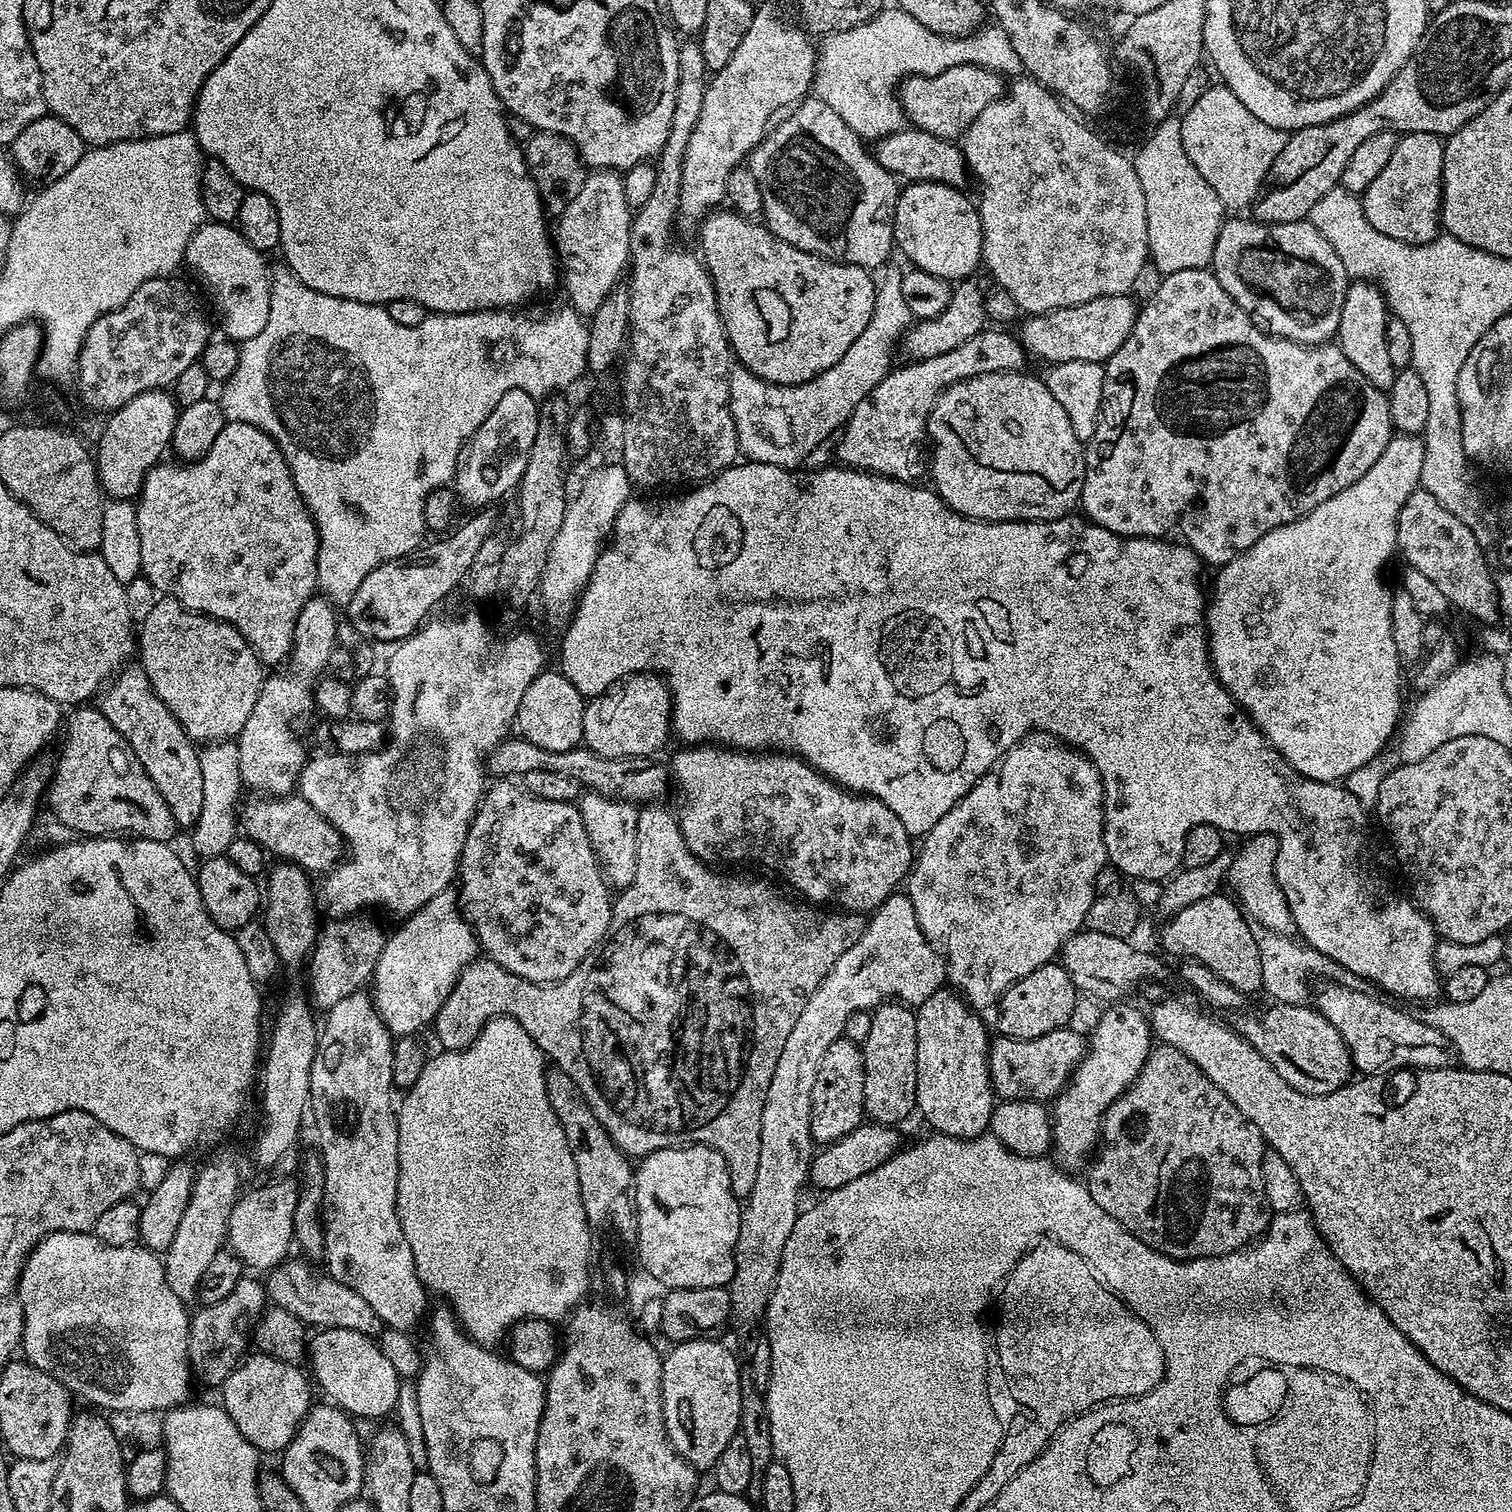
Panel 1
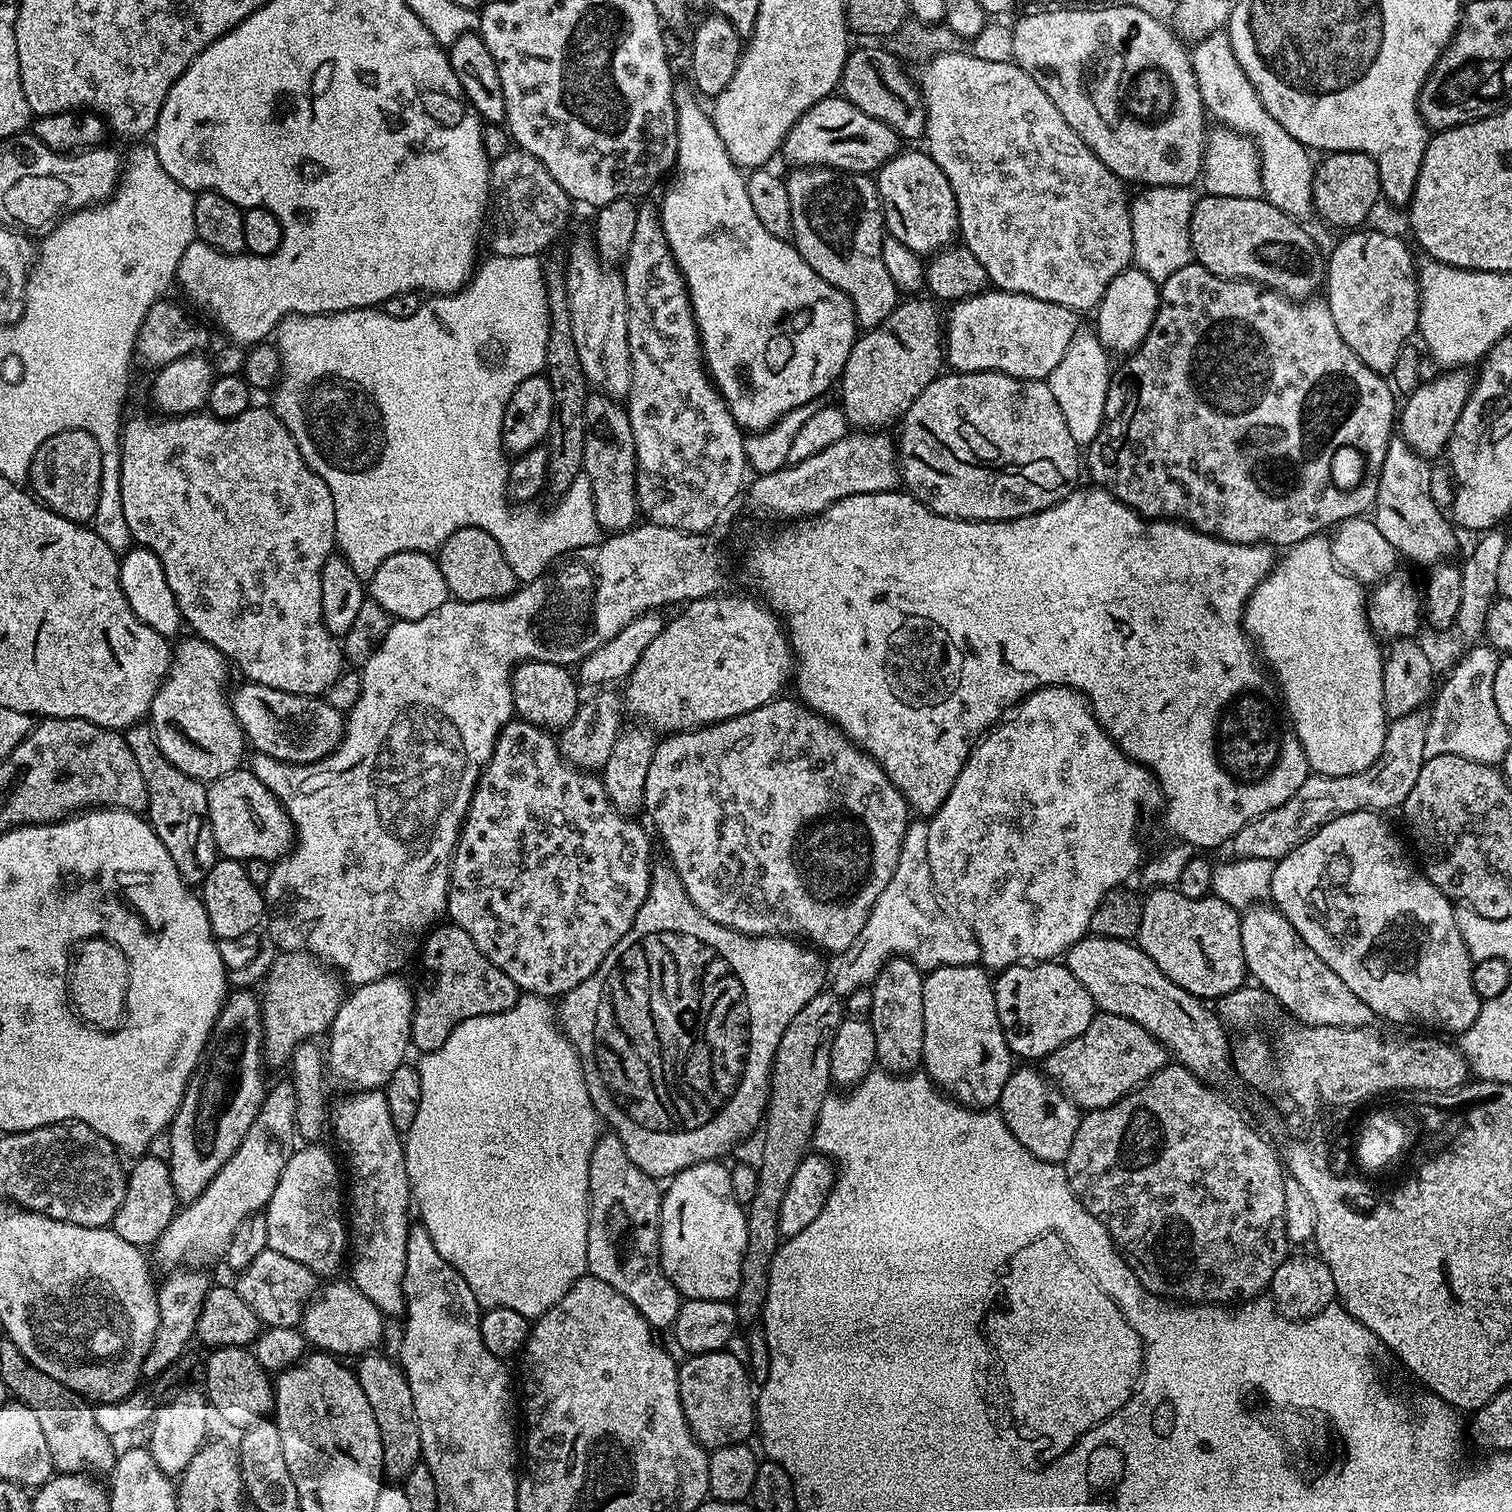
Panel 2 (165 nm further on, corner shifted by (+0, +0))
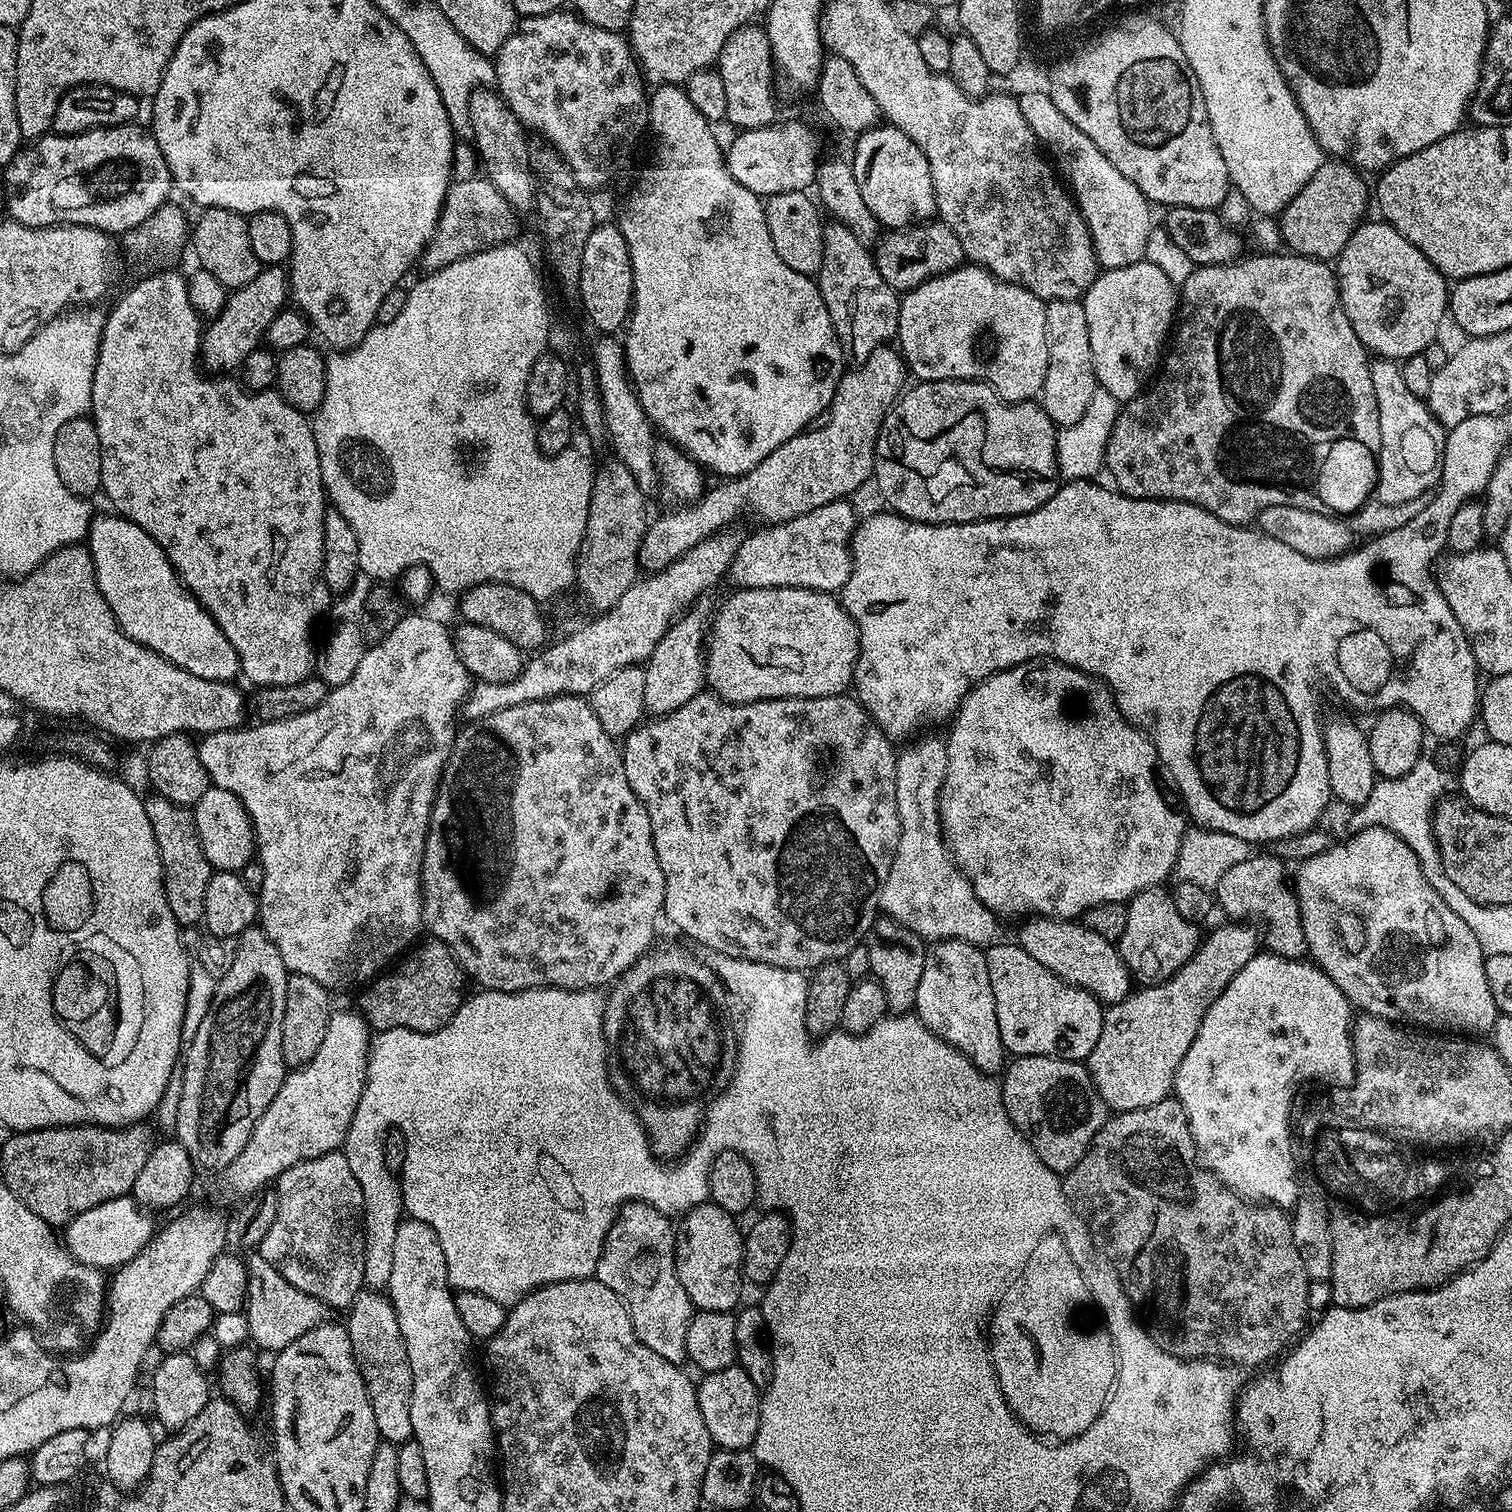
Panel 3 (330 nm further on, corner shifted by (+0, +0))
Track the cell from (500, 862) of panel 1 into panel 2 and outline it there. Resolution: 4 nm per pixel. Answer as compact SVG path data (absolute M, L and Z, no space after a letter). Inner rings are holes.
M519 718L513 719L496 737L496 749L480 773L480 780L476 783L468 807L468 819L460 828L456 853L452 856L452 873L448 879L447 915L451 923L466 930L466 934L474 938L474 946L478 946L478 950L482 950L482 954L490 958L490 962L494 962L498 970L502 970L502 974L513 980L521 993L545 998L562 998L570 990L574 990L574 986L586 982L586 978L590 978L594 970L598 970L608 951L623 938L626 930L630 930L638 910L642 910L642 902L646 902L653 860L652 844L648 841L649 829L645 828L636 818L614 807L599 775L581 770L565 760L560 753L557 737L549 729L528 724Z

